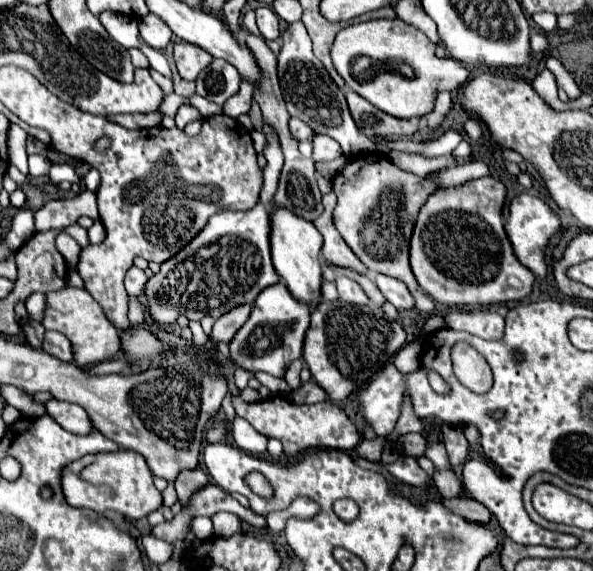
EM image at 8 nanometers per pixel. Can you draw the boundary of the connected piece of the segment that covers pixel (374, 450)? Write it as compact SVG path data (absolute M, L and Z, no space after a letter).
M364 439L358 447L356 447L356 451L358 451L358 455L362 457L362 459L368 459L368 461L378 461L380 459L380 455L382 455L382 449L384 449L384 443L386 443L386 439Z

